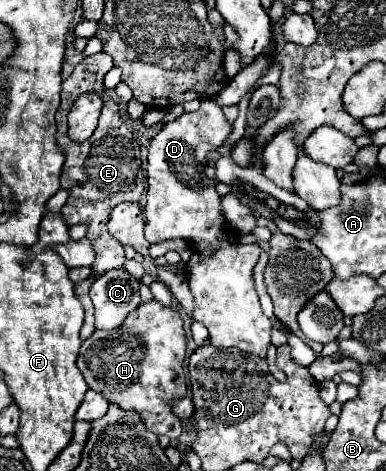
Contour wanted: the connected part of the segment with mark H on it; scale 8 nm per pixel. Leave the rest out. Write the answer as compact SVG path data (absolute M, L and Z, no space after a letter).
M156 299L140 303L120 327L114 331L96 329L80 347L78 369L84 375L84 381L90 389L102 393L110 403L120 405L122 409L134 409L140 413L146 429L168 435L170 439L178 439L184 431L182 419L174 415L172 405L186 395L186 375L184 375L184 359L186 359L186 331L184 321L174 307L164 307Z

